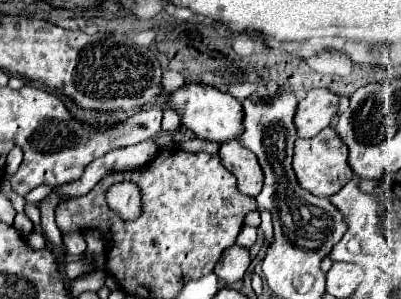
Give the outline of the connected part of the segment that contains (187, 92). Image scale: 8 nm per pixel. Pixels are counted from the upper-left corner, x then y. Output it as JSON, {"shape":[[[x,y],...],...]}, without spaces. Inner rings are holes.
{"shape":[[[186,83],[170,97],[170,107],[182,117],[182,125],[194,131],[196,137],[214,143],[228,143],[230,139],[240,139],[242,135],[242,103],[230,93],[222,93],[216,87],[202,87],[198,83]]]}

